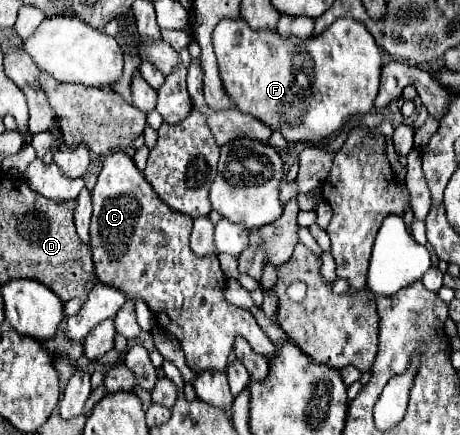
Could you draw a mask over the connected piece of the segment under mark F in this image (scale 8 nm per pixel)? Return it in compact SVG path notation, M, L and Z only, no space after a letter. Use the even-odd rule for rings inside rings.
M235 18L235 20L221 20L213 32L213 48L215 48L215 56L219 62L219 74L225 86L225 92L231 96L231 100L235 102L235 106L241 112L249 112L255 118L259 118L261 122L269 124L271 128L279 130L287 142L305 142L305 144L317 144L321 140L331 138L333 134L337 134L345 122L355 116L355 114L369 114L373 108L373 100L377 96L379 90L379 78L381 78L381 68L383 68L383 60L381 60L381 48L375 44L371 32L367 30L367 26L363 26L361 22L355 22L353 18L339 18L335 20L335 24L331 24L321 36L313 36L307 40L297 40L297 38L281 38L275 30L261 30L261 32L253 32L247 22L243 18Z

